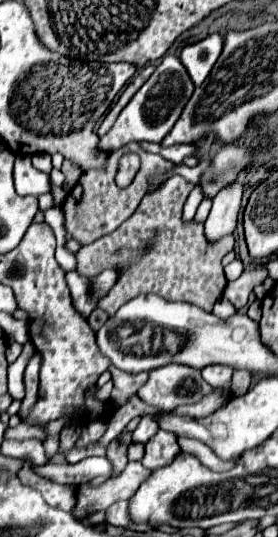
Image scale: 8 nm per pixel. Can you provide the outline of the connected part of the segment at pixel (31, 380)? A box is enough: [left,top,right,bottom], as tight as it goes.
[20,353,40,415]

